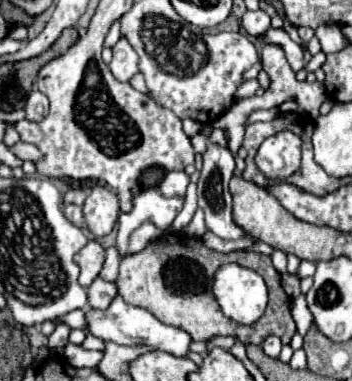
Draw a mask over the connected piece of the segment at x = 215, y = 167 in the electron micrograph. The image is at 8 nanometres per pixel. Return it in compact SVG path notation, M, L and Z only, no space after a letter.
M209 142L207 150L203 152L203 168L201 168L201 178L197 182L197 196L199 196L199 208L205 212L207 228L223 240L235 240L245 236L245 232L231 218L231 194L227 184L233 176L233 170L235 170L233 154L227 148Z

